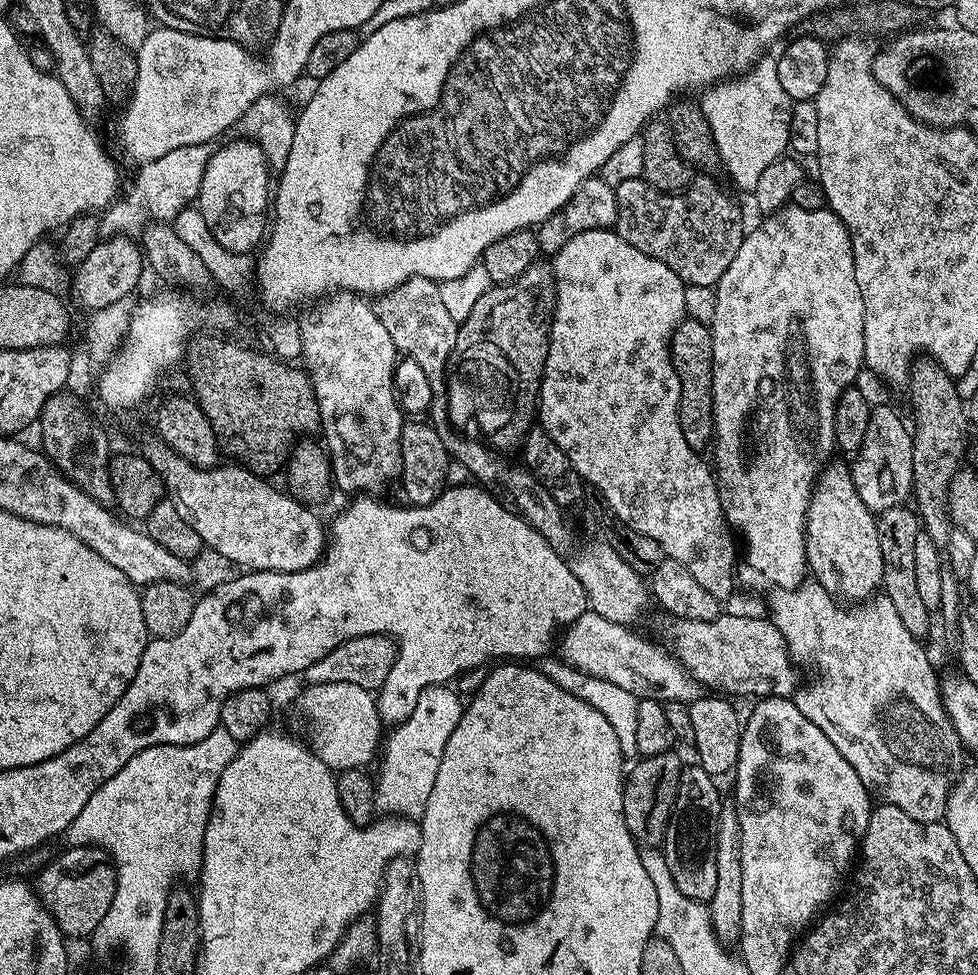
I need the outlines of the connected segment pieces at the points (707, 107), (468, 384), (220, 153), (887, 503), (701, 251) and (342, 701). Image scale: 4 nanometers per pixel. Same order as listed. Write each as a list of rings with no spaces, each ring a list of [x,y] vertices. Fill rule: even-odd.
[[[761,58],[747,72],[711,85],[702,99],[704,115],[712,127],[712,140],[720,154],[720,164],[728,171],[729,178],[748,194],[755,193],[762,170],[785,155],[784,147],[792,132],[794,102],[786,90],[782,90],[776,60],[768,59]]]
[[[537,258],[530,266],[526,266],[526,270],[522,270],[522,274],[518,274],[518,278],[514,278],[509,284],[492,284],[484,294],[474,304],[474,308],[470,311],[469,317],[458,324],[456,329],[456,337],[454,338],[454,346],[452,353],[448,356],[448,371],[446,373],[446,383],[448,386],[448,418],[453,425],[464,424],[467,420],[473,420],[480,427],[479,435],[491,447],[497,450],[505,450],[504,448],[519,449],[524,443],[524,437],[527,436],[529,430],[534,426],[534,417],[538,412],[538,397],[540,395],[540,379],[544,376],[544,363],[546,362],[546,354],[548,353],[548,334],[552,322],[552,312],[556,308],[556,279],[552,273],[552,265],[547,259]]]
[[[249,138],[221,143],[206,162],[200,192],[195,198],[210,234],[218,238],[227,252],[248,254],[266,236],[266,217],[270,212],[270,169],[262,150]],[[224,144],[224,145],[223,145]]]
[[[876,404],[870,414],[870,422],[867,423],[866,438],[863,439],[861,448],[855,453],[851,461],[852,477],[854,478],[854,488],[858,490],[858,498],[866,502],[866,506],[871,512],[877,514],[899,508],[905,503],[904,500],[913,495],[912,491],[912,432],[904,425],[904,420],[888,404]]]
[[[700,174],[692,183],[679,194],[659,192],[648,185],[648,181],[641,178],[627,180],[616,187],[616,201],[618,214],[614,231],[630,246],[638,246],[642,254],[650,254],[650,258],[658,258],[658,262],[666,262],[678,278],[684,280],[685,285],[696,288],[711,289],[726,274],[726,266],[734,262],[734,254],[738,254],[738,246],[742,246],[746,235],[744,220],[740,217],[740,208],[711,180],[711,175]]]
[[[350,682],[308,684],[300,696],[300,712],[308,723],[307,743],[312,753],[333,770],[364,768],[382,748],[382,725],[377,697]]]

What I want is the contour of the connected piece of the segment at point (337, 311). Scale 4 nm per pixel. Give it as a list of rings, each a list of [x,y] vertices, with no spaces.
[[[337,290],[327,298],[321,299],[315,305],[316,308],[309,314],[305,320],[299,321],[300,334],[302,336],[302,364],[308,373],[308,377],[312,379],[312,389],[316,395],[318,402],[318,410],[320,411],[320,432],[324,436],[323,443],[326,445],[326,455],[332,465],[332,478],[337,489],[341,488],[344,492],[352,492],[348,494],[376,494],[380,487],[387,480],[395,481],[400,474],[400,439],[402,438],[402,430],[406,423],[405,413],[400,407],[400,401],[396,395],[396,388],[392,384],[392,376],[396,373],[396,365],[398,363],[398,353],[394,342],[390,342],[390,334],[386,331],[386,326],[382,326],[382,322],[378,318],[375,307],[365,297],[354,293]]]

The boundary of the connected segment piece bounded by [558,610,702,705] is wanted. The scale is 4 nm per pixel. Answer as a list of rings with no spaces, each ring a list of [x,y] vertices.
[[[585,610],[582,615],[579,616],[573,622],[573,624],[568,625],[567,628],[563,629],[562,635],[558,640],[558,648],[560,644],[560,651],[558,651],[558,656],[560,659],[564,660],[572,667],[576,667],[578,670],[585,672],[588,675],[593,675],[594,678],[602,678],[607,682],[612,682],[617,686],[622,686],[624,690],[628,690],[630,694],[636,696],[637,698],[647,698],[650,700],[659,700],[661,702],[669,700],[670,702],[682,702],[683,704],[689,705],[698,699],[702,695],[702,685],[690,674],[690,670],[686,670],[686,666],[682,666],[682,662],[676,656],[673,656],[671,651],[663,643],[657,642],[654,644],[652,641],[647,640],[644,636],[639,636],[636,633],[637,629],[635,627],[629,626],[627,624],[619,624],[618,622],[610,622],[610,618],[602,618],[602,614],[593,612],[591,610]]]

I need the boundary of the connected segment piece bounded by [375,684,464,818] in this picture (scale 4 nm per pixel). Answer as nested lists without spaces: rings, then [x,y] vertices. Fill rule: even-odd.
[[[435,684],[418,694],[408,717],[395,725],[389,736],[387,733],[378,762],[380,776],[375,777],[377,813],[409,818],[423,816],[426,802],[430,802],[430,790],[434,790],[434,778],[438,778],[442,750],[446,750],[446,742],[450,742],[450,734],[454,734],[454,726],[458,726],[463,713],[461,694],[448,684]]]

